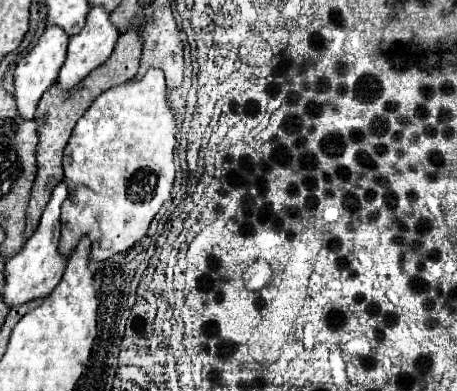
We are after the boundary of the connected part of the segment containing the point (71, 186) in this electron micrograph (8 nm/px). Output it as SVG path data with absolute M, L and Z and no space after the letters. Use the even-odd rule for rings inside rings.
M152 68L142 80L130 80L120 84L94 100L86 114L78 120L68 146L64 150L64 184L68 186L68 198L62 204L62 236L60 254L68 258L78 246L80 238L90 238L90 262L104 262L114 254L126 252L140 238L160 206L170 198L174 184L174 146L176 146L176 120L168 104L168 92L164 72Z

